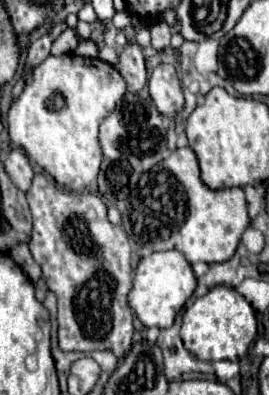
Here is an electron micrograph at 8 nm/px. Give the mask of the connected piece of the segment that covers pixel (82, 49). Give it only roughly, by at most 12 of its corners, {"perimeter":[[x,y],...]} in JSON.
{"perimeter":[[78,39],[74,53],[98,57],[98,45],[92,39]]}

